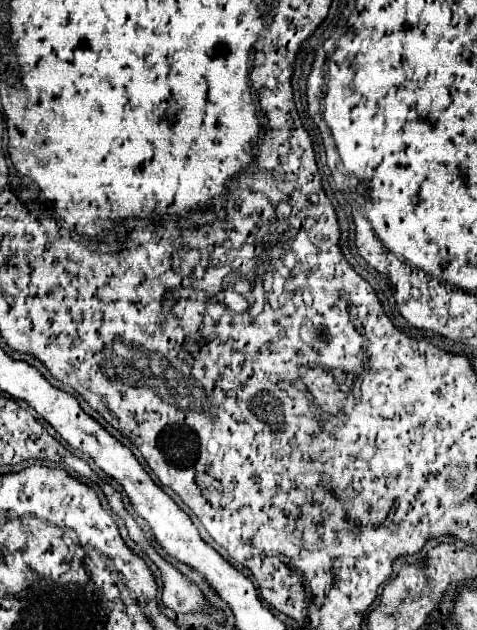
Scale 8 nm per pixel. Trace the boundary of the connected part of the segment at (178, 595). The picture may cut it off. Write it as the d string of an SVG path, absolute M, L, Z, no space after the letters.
M113 490L111 494L113 498L107 498L111 510L123 518L127 532L131 536L133 542L137 542L141 546L141 550L155 562L155 566L161 570L161 578L163 578L163 592L161 592L161 602L165 608L171 608L175 612L193 612L193 610L207 610L207 602L203 600L201 592L197 590L195 584L191 584L179 570L175 570L165 558L161 558L155 548L147 542L143 530L137 526L137 522L125 512L123 502L121 502L121 494Z

